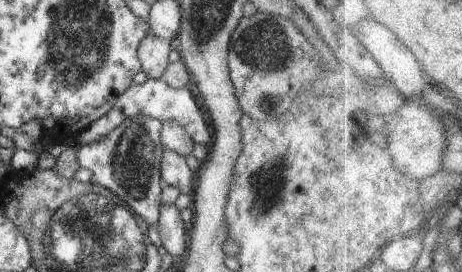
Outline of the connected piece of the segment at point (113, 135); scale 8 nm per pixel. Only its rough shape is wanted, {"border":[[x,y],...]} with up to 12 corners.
{"border":[[135,115],[78,147],[93,184],[158,223],[161,120]]}

